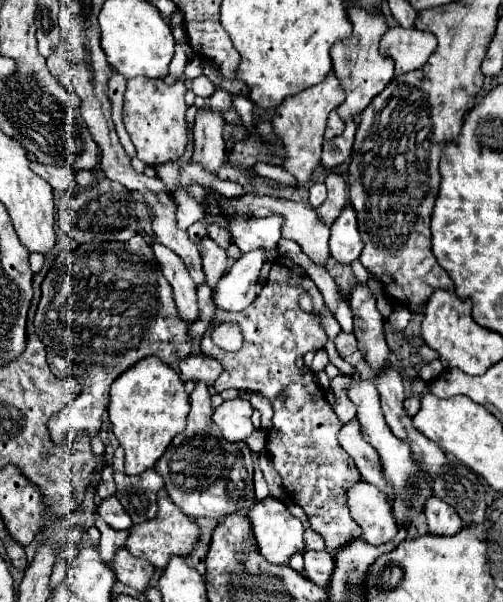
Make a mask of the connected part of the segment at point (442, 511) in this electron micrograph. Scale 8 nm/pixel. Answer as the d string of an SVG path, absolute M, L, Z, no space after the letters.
M430 498L424 506L424 514L428 520L428 534L454 536L458 530L462 530L460 516L442 500Z

